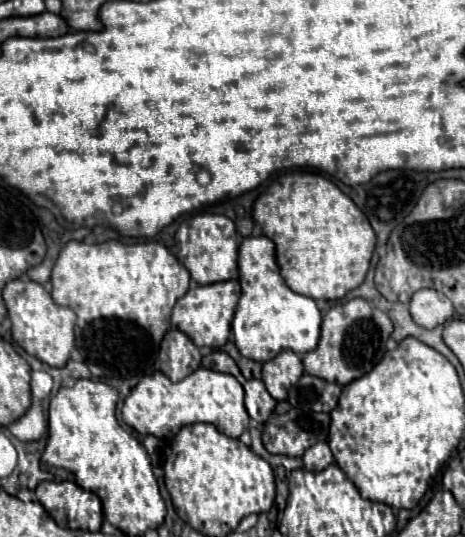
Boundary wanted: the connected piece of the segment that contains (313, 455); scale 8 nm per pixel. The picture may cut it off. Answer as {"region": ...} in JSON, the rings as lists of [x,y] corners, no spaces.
{"region":[[[316,443],[314,447],[310,447],[306,453],[304,453],[304,469],[306,471],[322,471],[326,469],[328,465],[334,463],[334,457],[332,457],[332,451],[328,447],[328,443]]]}

